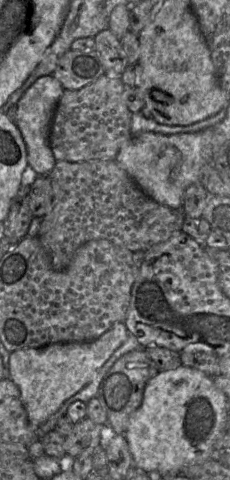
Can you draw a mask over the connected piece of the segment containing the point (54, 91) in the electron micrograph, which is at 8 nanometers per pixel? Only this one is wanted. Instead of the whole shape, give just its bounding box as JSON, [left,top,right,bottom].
[16,75,64,175]

